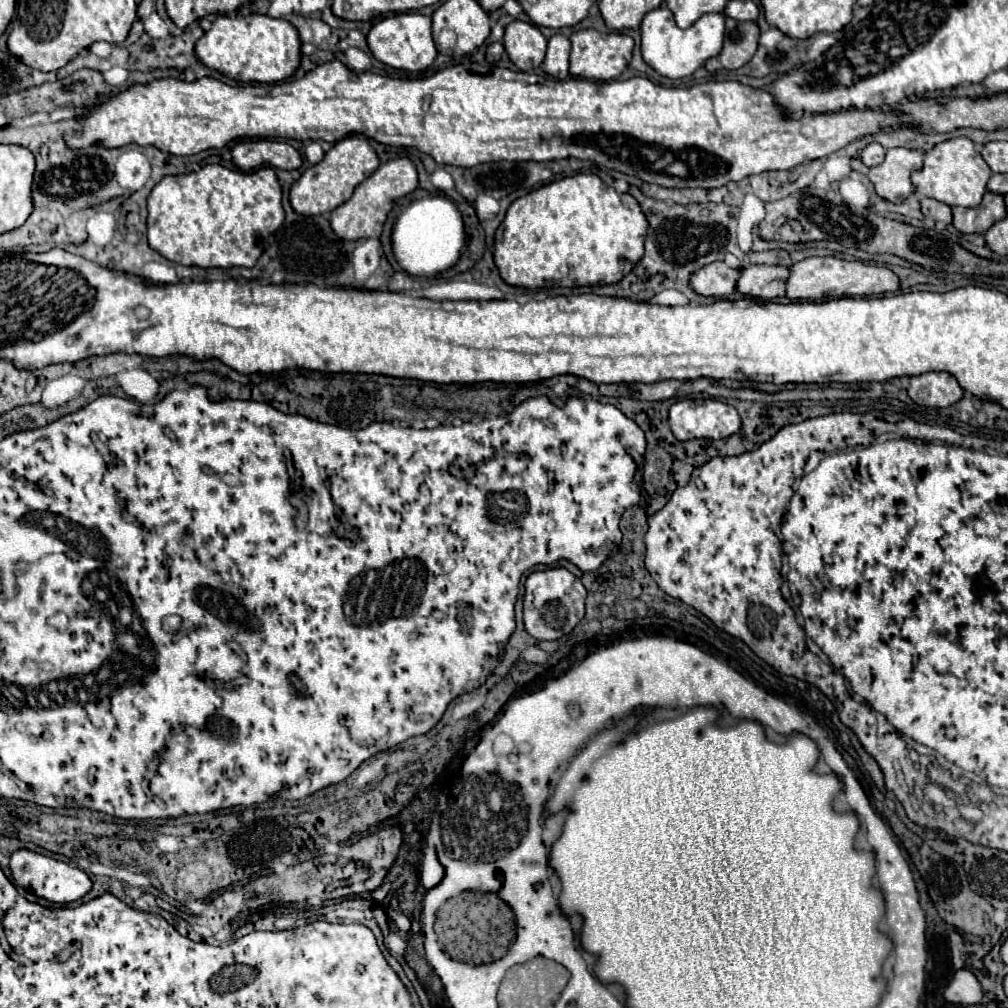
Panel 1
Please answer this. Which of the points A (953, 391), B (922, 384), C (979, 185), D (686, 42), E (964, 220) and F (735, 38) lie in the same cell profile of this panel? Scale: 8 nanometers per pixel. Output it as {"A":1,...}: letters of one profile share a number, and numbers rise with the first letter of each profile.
{"A":1,"B":1,"C":2,"D":3,"E":4,"F":5}

